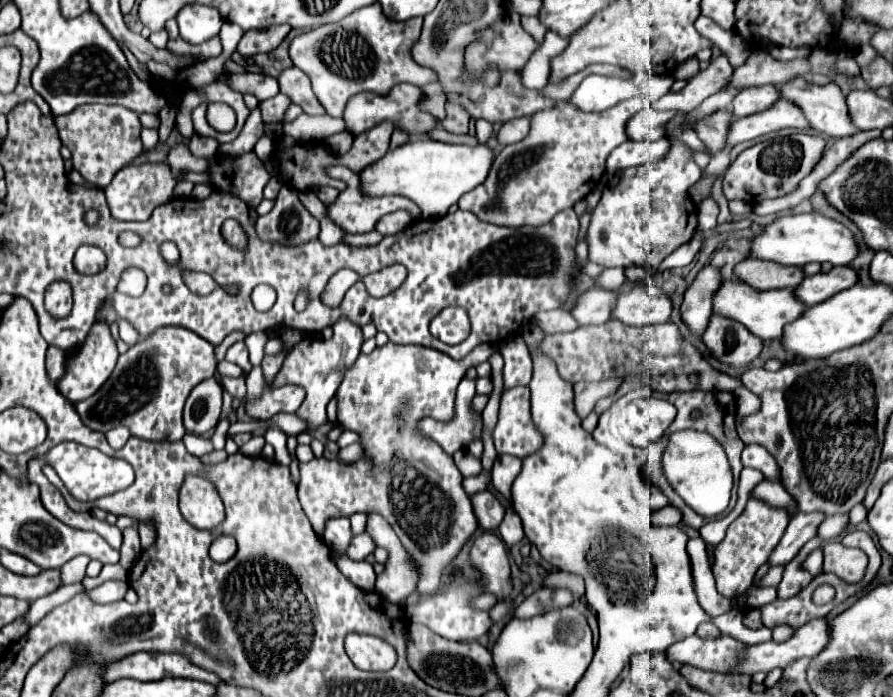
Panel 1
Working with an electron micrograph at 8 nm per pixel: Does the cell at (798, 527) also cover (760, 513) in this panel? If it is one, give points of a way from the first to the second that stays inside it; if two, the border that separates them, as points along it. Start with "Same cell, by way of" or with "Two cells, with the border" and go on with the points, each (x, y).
Two cells, with the border (767, 562), (774, 546), (777, 546), (782, 534), (785, 534), (786, 526), (790, 521), (790, 515)

